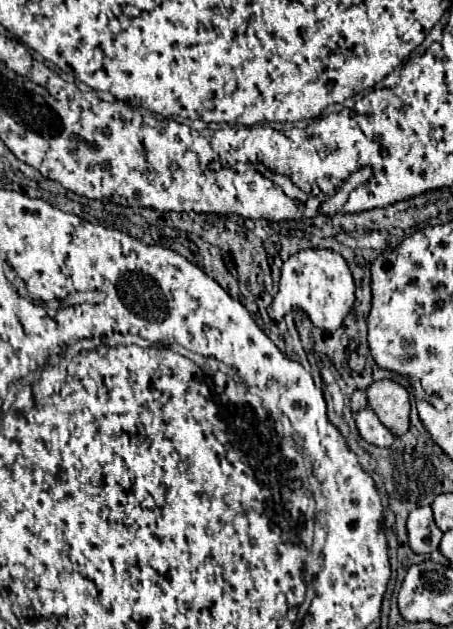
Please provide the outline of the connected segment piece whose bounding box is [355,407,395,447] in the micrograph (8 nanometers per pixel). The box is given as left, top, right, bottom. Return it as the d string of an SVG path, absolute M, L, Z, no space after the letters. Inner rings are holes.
M369 407L357 413L355 423L357 423L357 431L359 431L361 439L365 439L371 445L391 447L391 443L395 441L393 433L387 427L381 425L381 421L377 419L377 415Z

